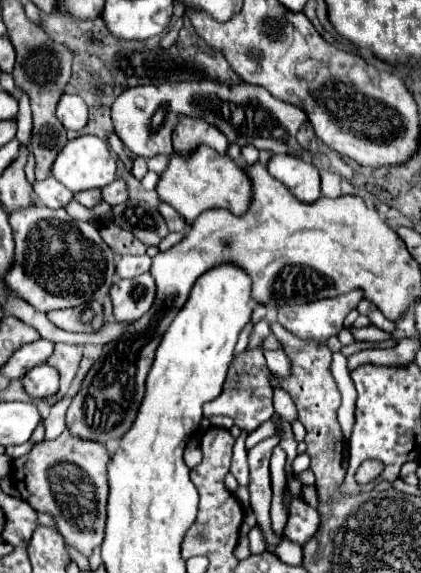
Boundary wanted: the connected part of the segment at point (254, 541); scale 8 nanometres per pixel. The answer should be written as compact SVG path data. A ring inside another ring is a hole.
M255 525L248 534L249 548L252 555L260 554L266 550L264 536L258 525Z

